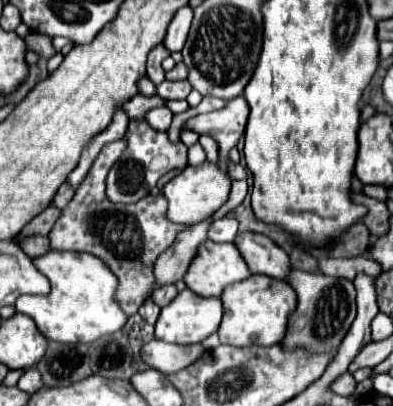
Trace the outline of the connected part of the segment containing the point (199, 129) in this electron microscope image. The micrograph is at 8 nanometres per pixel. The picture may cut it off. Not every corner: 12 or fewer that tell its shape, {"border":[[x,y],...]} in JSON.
{"border":[[246,99],[196,115],[182,129],[218,143],[218,167],[228,173],[230,149],[248,119]]}

